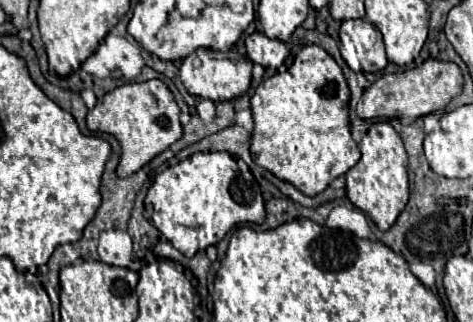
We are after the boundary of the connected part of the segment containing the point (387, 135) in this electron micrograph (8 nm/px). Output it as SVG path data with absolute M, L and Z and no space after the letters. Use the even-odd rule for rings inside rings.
M373 123L359 143L361 159L355 167L347 171L347 197L349 201L367 213L371 221L381 229L387 231L399 213L405 209L409 199L409 177L407 177L407 151L399 133L387 123Z

